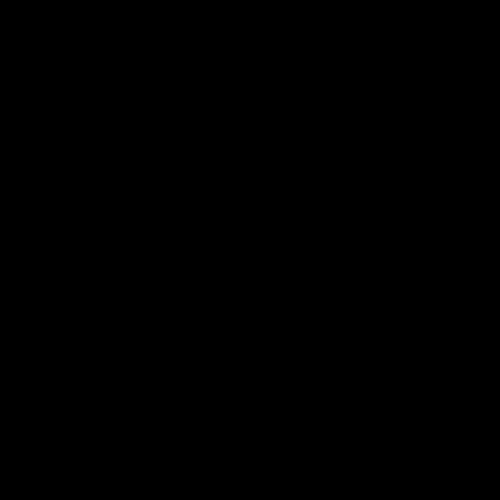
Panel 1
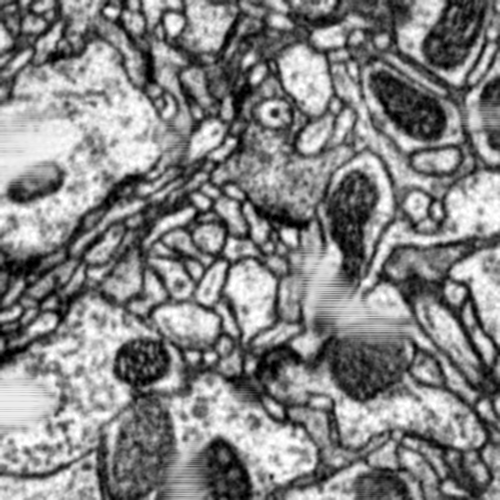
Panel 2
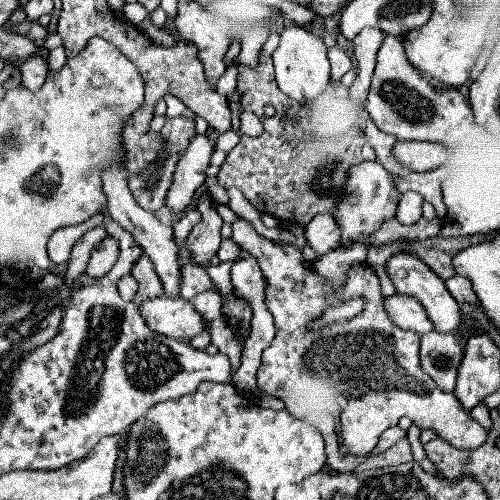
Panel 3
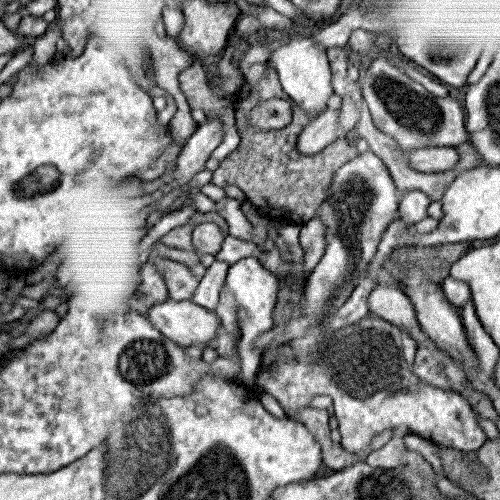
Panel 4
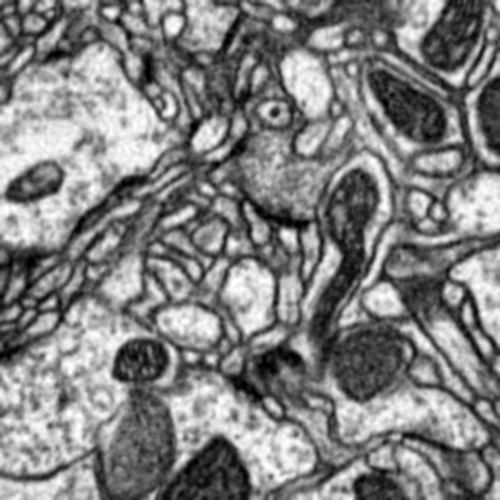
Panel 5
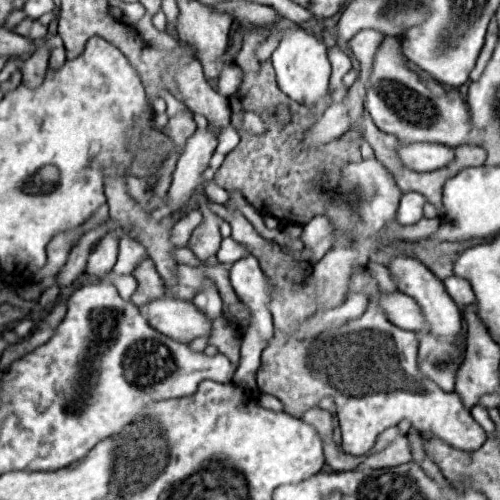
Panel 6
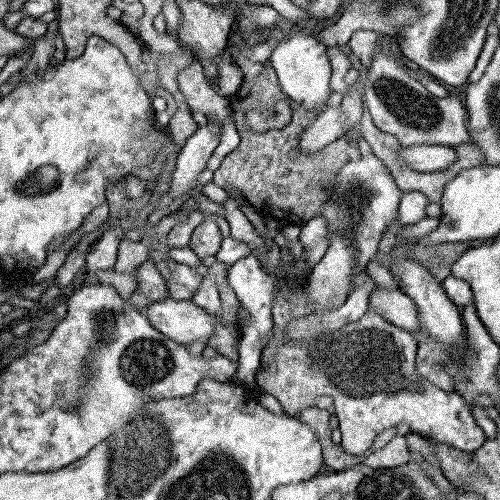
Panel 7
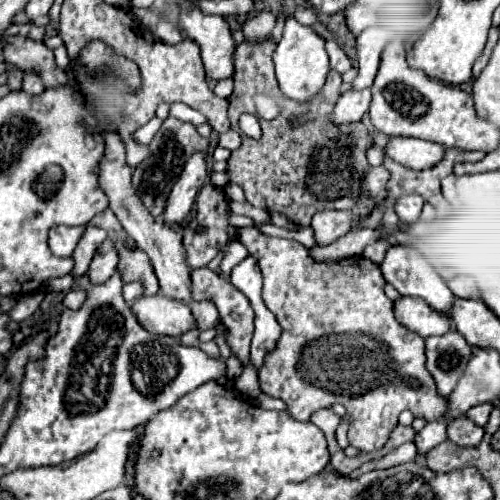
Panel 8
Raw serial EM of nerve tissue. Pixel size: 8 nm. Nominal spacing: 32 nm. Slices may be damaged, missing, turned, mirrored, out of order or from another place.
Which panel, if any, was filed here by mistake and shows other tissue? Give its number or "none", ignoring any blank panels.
none

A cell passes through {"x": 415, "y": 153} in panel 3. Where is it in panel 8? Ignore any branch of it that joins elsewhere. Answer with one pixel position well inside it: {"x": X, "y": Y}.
{"x": 416, "y": 154}

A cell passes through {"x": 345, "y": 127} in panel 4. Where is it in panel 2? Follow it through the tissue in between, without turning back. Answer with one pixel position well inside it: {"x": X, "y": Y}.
{"x": 345, "y": 125}

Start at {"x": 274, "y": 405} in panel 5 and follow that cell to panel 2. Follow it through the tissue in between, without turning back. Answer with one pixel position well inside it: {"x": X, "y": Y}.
{"x": 275, "y": 408}

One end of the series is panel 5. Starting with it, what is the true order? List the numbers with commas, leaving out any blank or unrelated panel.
5, 2, 4, 7, 6, 3, 8

